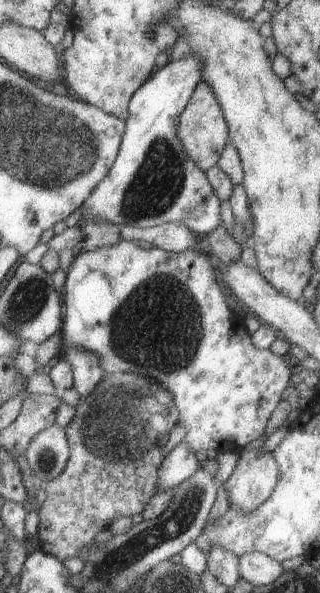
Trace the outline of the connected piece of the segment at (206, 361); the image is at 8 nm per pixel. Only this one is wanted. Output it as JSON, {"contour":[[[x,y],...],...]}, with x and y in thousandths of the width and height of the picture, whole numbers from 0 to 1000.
{"contour":[[[372,405],[366,411],[322,415],[322,418],[291,418],[291,422],[241,422],[231,437],[222,440],[216,455],[206,459],[197,477],[194,496],[194,577],[188,589],[253,587],[303,600],[322,632],[353,627],[416,629],[453,634],[472,641],[491,641],[528,664],[541,664],[541,681],[547,681],[556,700],[553,715],[578,718],[578,735],[572,745],[597,762],[641,762],[644,759],[753,759],[772,752],[788,752],[819,742],[822,725],[844,705],[847,695],[881,675],[878,663],[897,651],[897,641],[913,632],[916,624],[884,610],[878,602],[847,595],[841,589],[816,589],[791,583],[778,563],[772,563],[759,535],[741,524],[716,523],[703,511],[706,501],[678,481],[678,464],[672,454],[653,442],[653,430],[613,417],[575,422],[572,425],[522,425],[503,418],[475,417],[469,422],[434,418],[422,406]]]}

